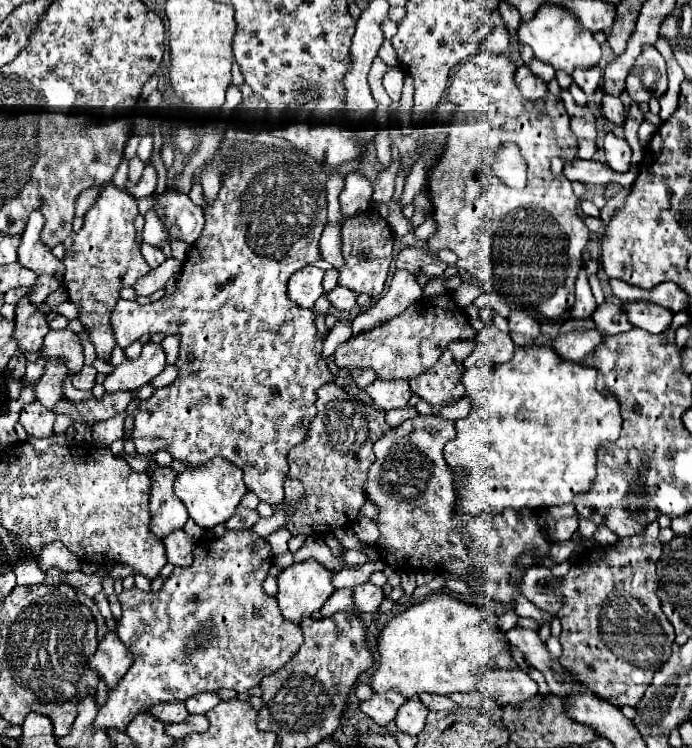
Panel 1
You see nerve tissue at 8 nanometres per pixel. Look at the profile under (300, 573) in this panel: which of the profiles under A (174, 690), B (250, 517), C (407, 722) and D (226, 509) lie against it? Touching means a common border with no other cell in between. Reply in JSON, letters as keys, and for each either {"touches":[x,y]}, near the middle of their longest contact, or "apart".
{"A":{"touches":[283,615]},"B":"apart","C":"apart","D":"apart"}

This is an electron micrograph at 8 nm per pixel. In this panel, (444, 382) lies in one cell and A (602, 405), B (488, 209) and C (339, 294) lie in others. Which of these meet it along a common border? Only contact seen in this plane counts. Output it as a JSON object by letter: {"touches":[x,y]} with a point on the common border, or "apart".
{"A":{"touches":[463,384]},"B":"apart","C":"apart"}

